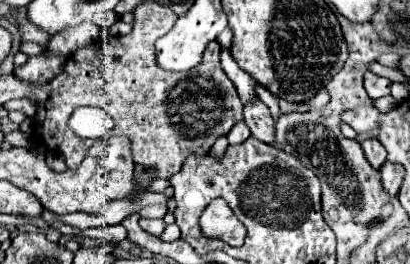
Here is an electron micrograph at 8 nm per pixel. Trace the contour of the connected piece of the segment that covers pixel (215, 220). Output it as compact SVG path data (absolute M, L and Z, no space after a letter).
M215 198L209 202L201 216L201 228L207 236L223 238L231 246L241 246L245 240L245 226L237 220L233 210L223 198Z

